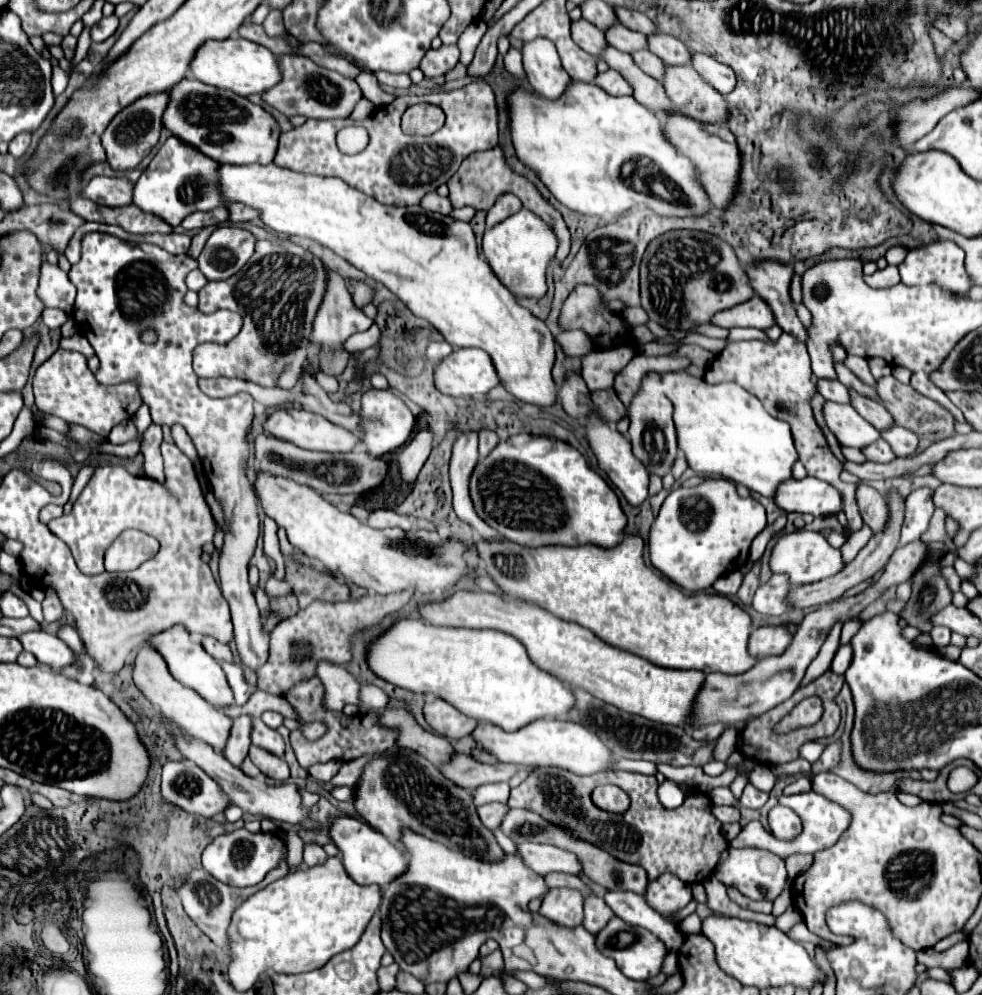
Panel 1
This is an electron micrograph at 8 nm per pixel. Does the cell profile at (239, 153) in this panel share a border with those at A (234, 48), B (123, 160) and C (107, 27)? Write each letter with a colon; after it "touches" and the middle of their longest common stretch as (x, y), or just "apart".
A: touches (216, 86)
B: touches (164, 109)
C: apart

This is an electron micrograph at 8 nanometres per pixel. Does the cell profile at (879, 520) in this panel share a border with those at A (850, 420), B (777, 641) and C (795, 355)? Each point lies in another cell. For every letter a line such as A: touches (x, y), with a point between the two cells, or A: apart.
A: apart
B: apart
C: touches (857, 505)

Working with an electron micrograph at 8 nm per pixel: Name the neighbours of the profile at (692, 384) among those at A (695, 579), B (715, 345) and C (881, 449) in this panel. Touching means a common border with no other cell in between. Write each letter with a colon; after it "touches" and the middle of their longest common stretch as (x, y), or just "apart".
A: touches (721, 478)
B: apart
C: apart

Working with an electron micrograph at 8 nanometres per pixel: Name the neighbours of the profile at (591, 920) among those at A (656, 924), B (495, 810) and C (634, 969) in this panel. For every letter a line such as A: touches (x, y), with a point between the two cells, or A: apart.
A: touches (607, 905)
B: apart
C: touches (603, 926)

